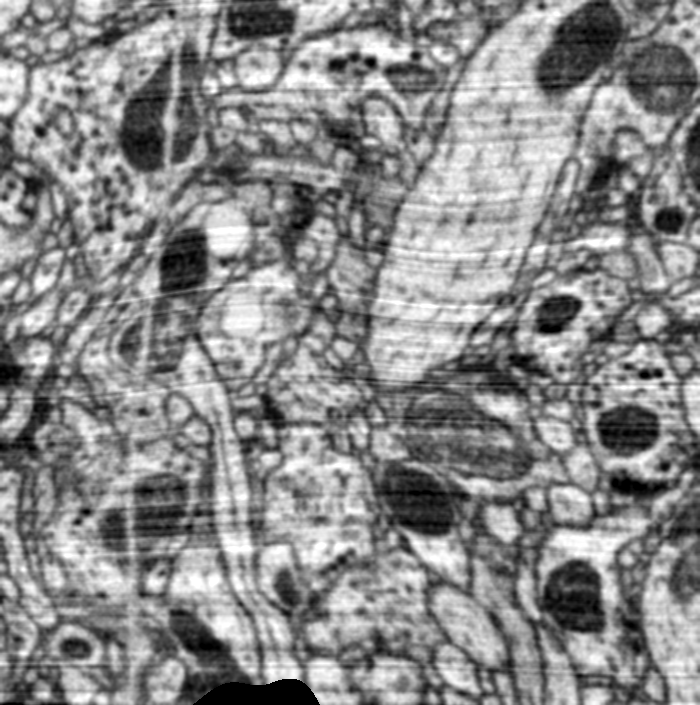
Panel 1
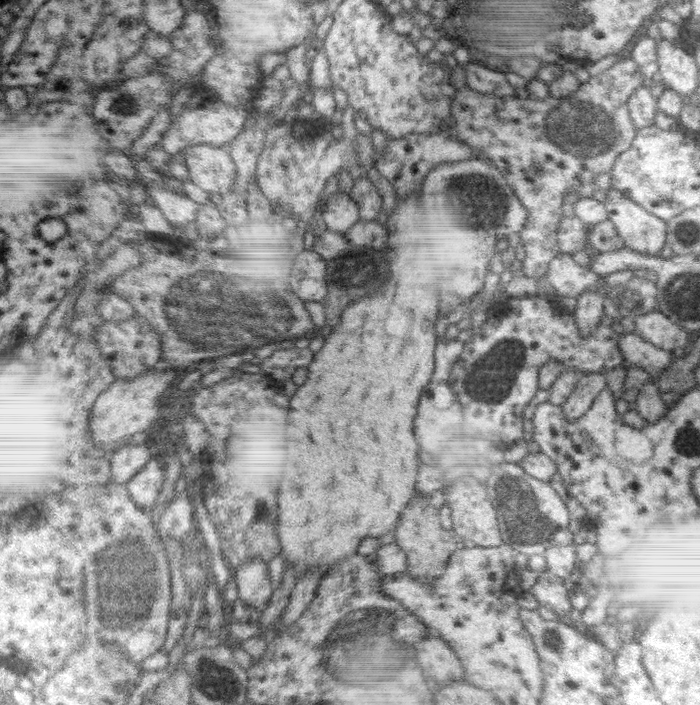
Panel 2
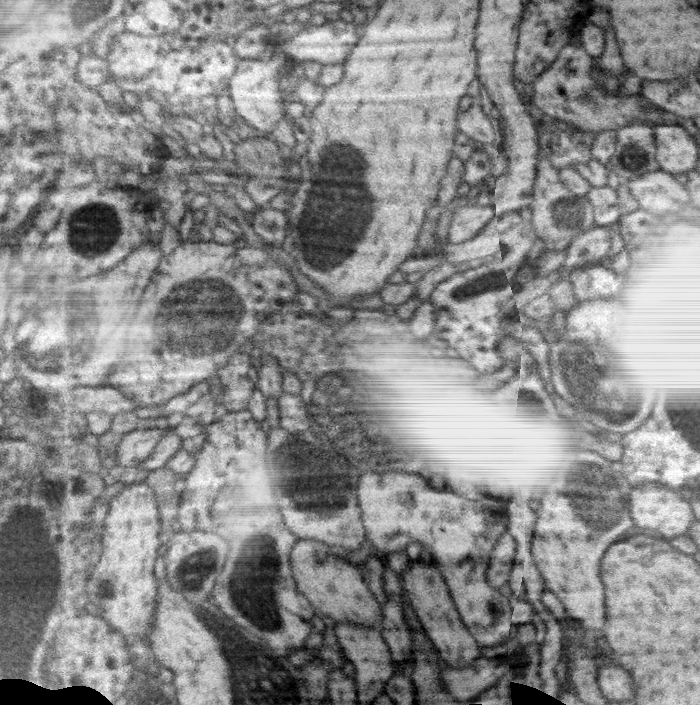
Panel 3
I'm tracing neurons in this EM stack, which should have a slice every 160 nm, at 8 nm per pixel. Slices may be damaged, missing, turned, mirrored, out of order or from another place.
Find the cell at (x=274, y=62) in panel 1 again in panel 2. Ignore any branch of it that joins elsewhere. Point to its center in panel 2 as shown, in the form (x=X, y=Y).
(x=212, y=169)

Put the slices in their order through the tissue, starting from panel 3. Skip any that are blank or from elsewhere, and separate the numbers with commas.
3, 1, 2

